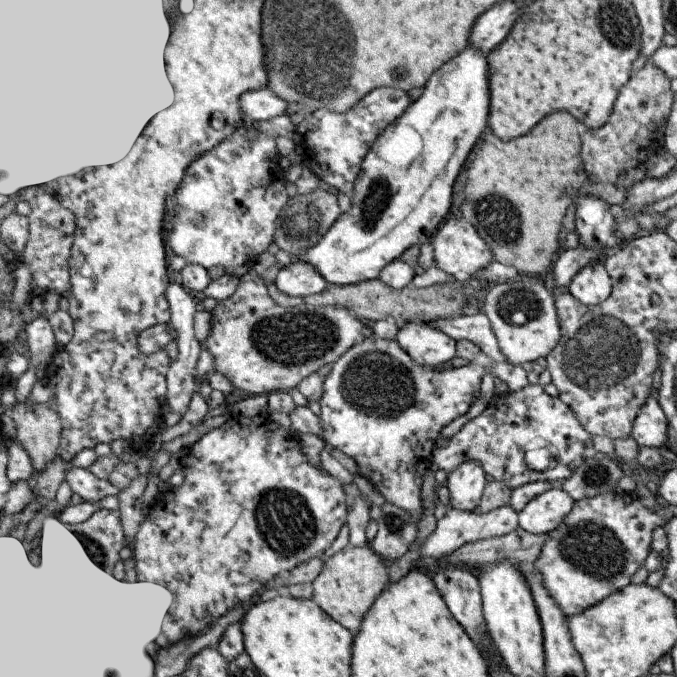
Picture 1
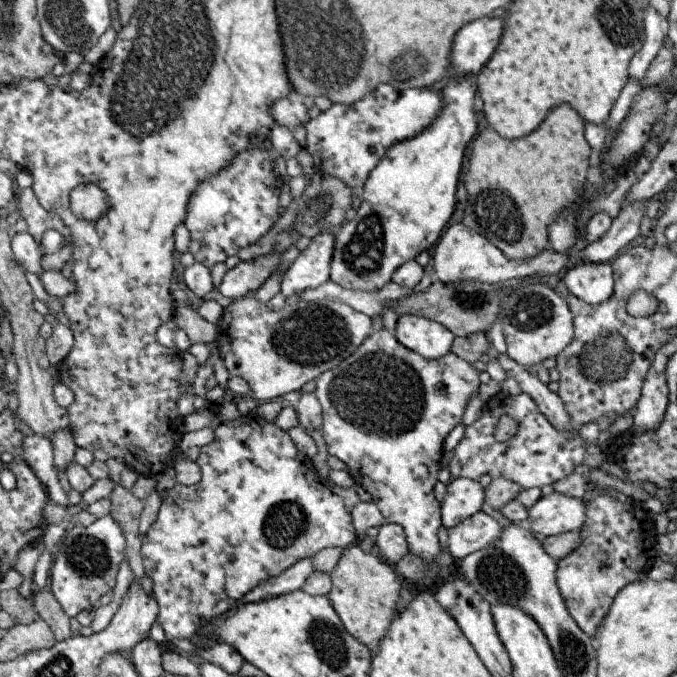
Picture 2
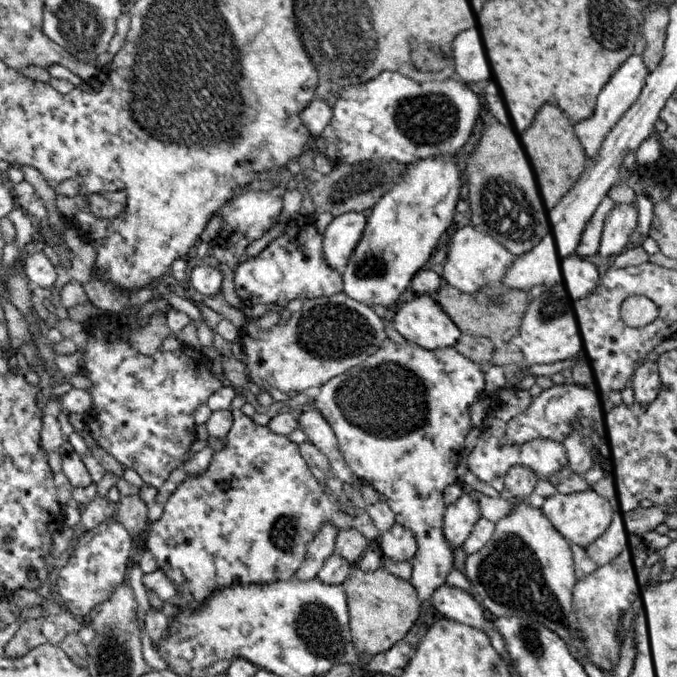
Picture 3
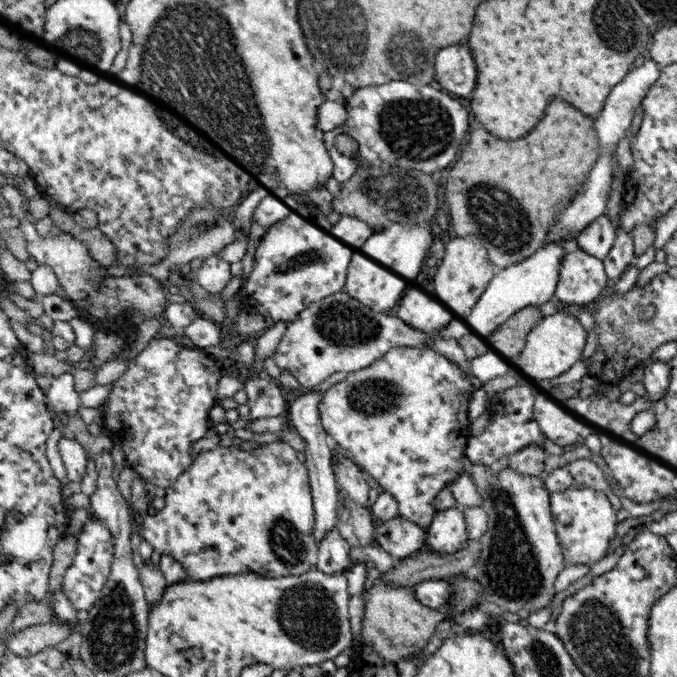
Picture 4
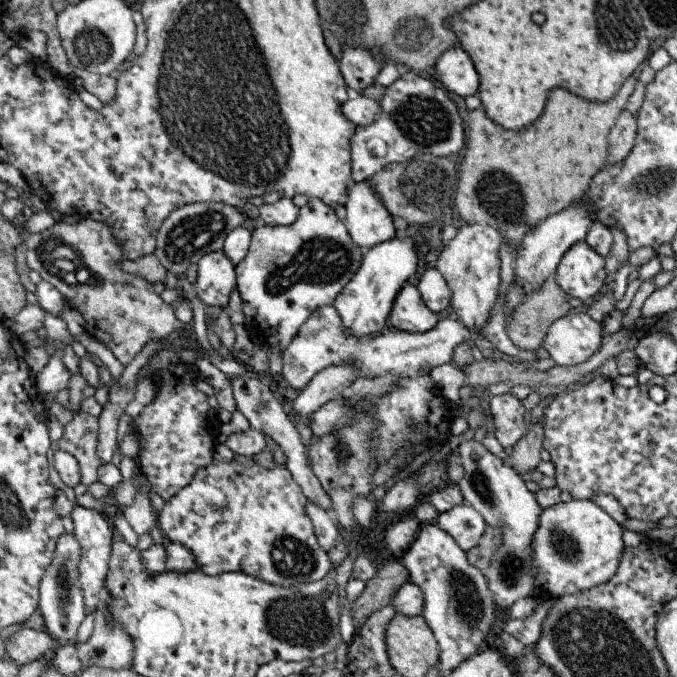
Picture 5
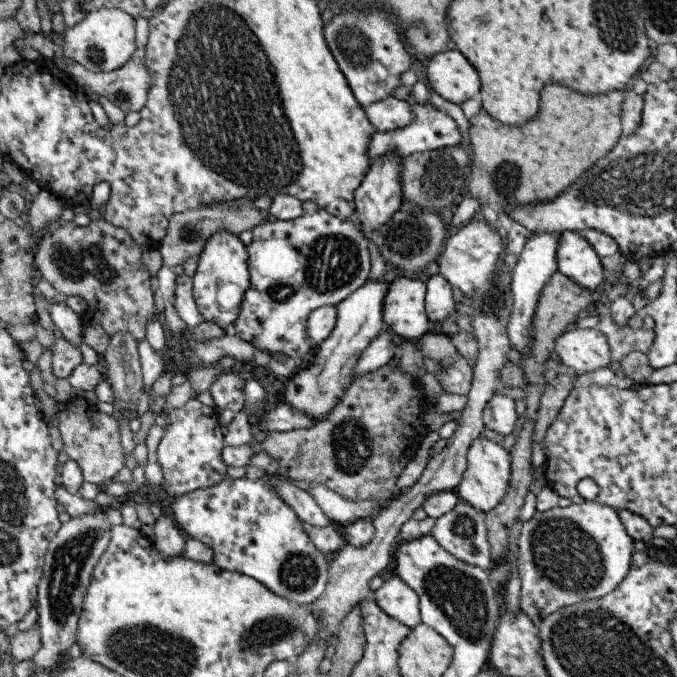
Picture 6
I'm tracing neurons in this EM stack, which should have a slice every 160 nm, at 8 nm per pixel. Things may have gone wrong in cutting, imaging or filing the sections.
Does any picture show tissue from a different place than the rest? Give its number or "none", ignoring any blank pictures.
none

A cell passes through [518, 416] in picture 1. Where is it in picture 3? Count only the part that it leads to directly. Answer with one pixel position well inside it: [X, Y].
[492, 457]

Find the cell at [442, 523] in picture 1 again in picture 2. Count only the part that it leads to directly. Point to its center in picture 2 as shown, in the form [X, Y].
[476, 533]

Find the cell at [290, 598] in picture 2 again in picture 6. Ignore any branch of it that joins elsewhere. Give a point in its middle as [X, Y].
[197, 636]

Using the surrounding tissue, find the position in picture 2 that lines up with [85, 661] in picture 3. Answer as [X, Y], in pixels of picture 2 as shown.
[83, 662]

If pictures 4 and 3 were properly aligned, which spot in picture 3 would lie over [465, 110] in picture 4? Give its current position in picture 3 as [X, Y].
[480, 101]

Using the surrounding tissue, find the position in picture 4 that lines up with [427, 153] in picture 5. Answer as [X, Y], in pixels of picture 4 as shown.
[422, 161]

